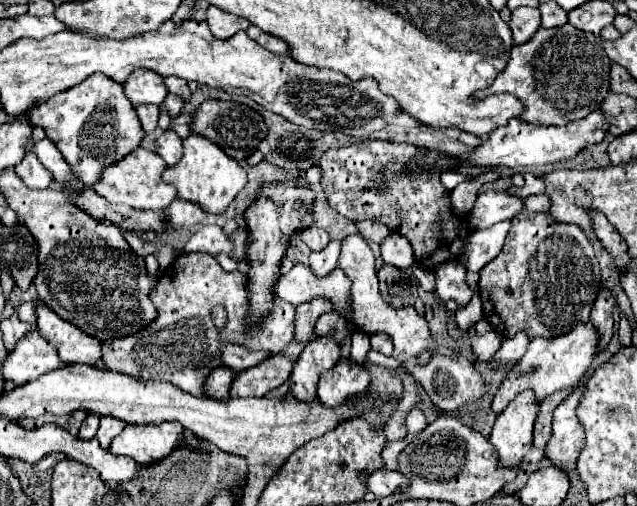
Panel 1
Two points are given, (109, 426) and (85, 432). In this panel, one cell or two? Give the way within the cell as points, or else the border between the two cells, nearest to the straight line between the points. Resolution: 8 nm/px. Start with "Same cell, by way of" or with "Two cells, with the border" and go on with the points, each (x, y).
Two cells, with the border (96, 437), (99, 428), (100, 415)

